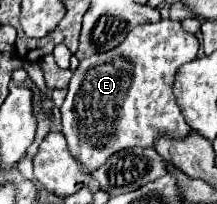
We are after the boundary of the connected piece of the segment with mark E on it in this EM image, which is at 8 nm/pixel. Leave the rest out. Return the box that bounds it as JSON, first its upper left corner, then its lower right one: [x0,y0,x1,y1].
[61,19,199,173]

